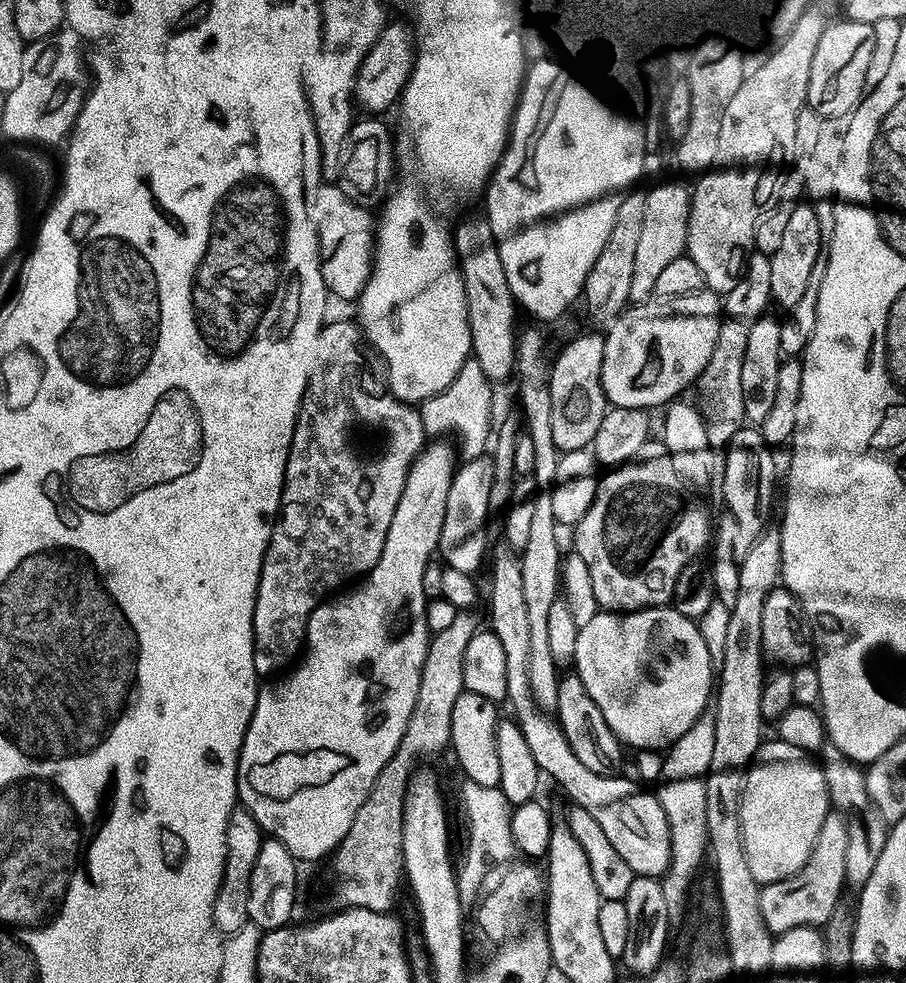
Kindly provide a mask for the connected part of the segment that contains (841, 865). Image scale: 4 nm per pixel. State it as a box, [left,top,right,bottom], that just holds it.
[760,810,846,934]

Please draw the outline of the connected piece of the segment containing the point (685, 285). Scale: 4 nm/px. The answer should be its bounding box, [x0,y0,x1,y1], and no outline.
[600,254,722,410]

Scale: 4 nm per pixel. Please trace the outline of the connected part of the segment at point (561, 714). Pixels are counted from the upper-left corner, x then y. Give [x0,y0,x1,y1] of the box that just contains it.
[555,674,625,776]

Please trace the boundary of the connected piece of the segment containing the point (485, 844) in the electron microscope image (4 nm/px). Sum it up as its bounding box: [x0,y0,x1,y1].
[456,779,518,910]

